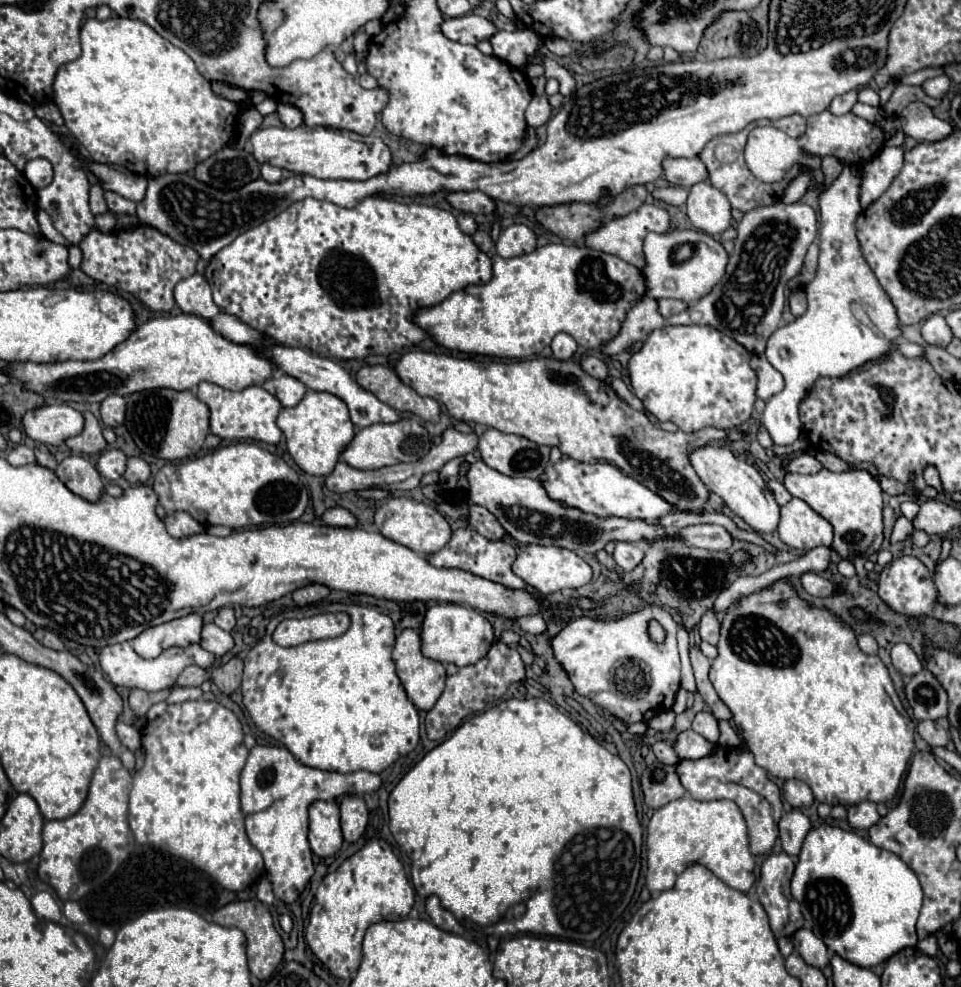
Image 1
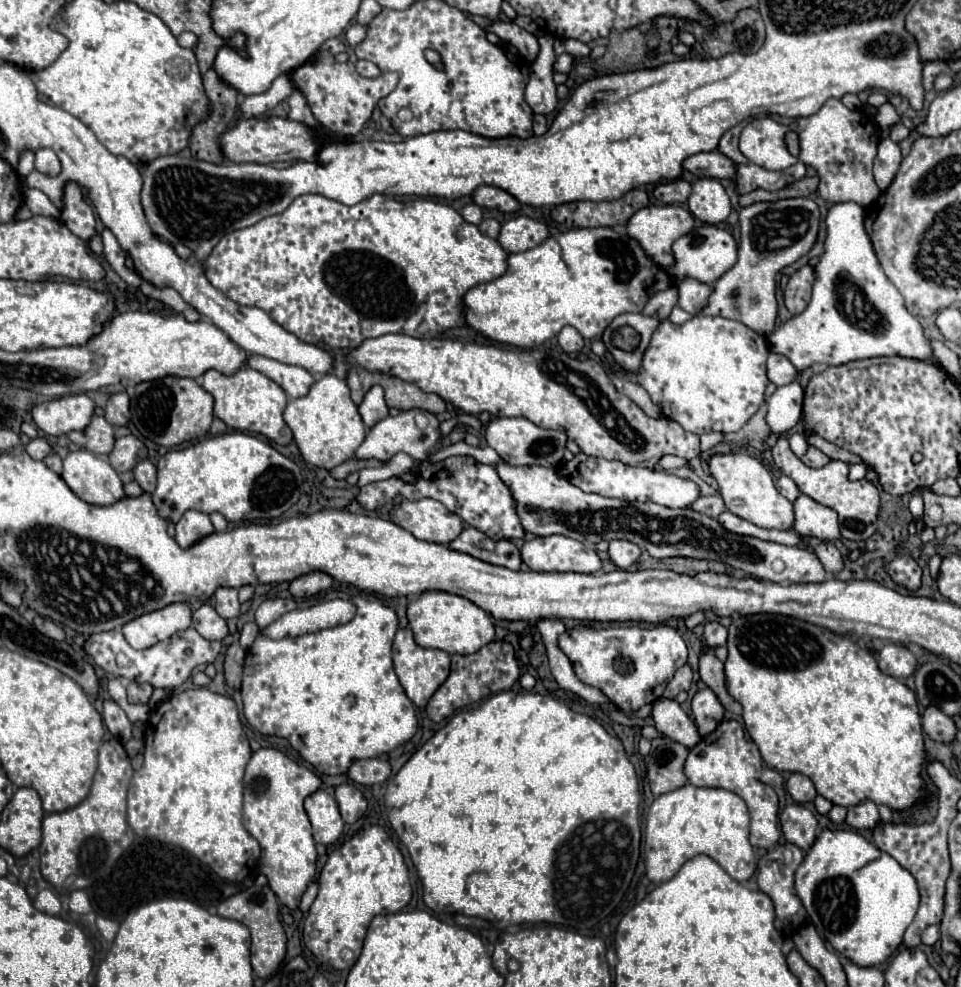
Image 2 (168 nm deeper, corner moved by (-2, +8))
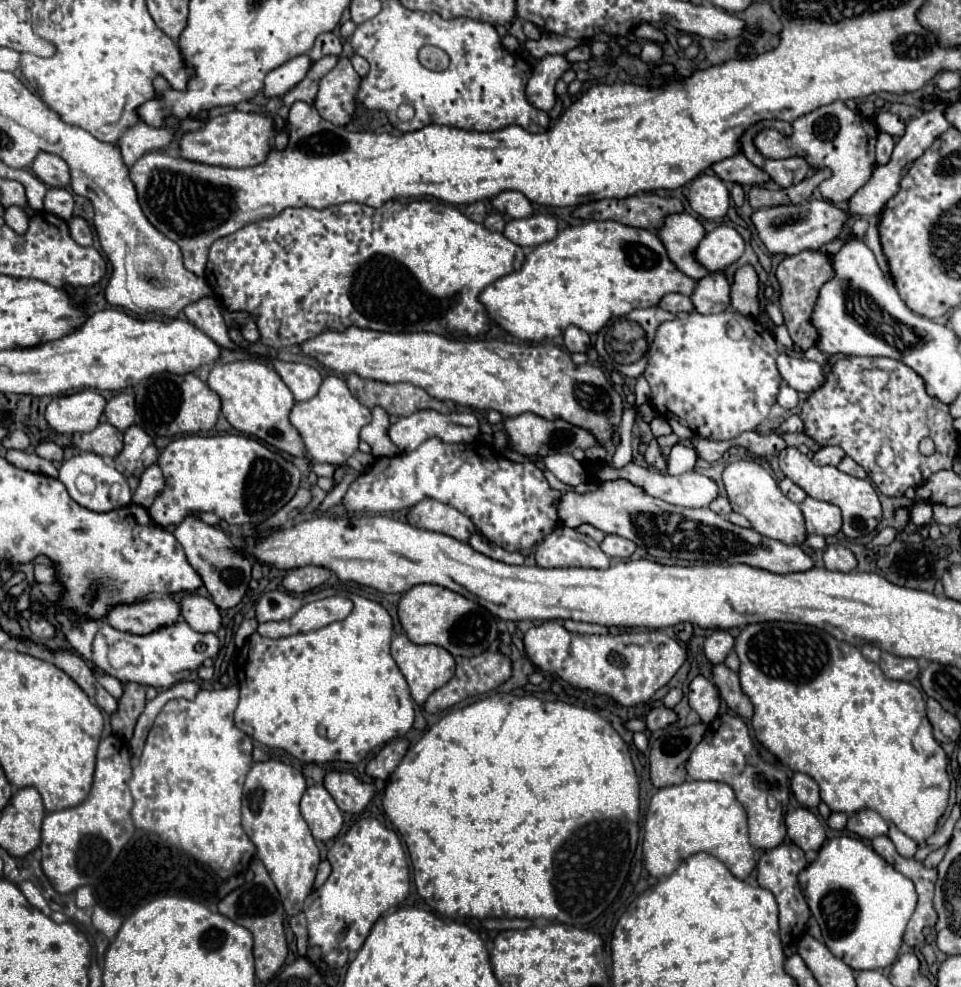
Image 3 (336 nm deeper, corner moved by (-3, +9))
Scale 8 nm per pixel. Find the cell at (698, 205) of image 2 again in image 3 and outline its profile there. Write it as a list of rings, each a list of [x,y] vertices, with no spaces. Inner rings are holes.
[[[702,174],[690,184],[688,202],[696,214],[706,220],[726,216],[730,208],[730,192],[716,174]]]

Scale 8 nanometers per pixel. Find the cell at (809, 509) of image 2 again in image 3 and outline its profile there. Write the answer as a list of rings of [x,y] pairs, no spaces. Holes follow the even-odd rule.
[[[806,498],[800,504],[800,510],[804,514],[806,520],[806,532],[808,534],[822,534],[822,536],[832,536],[840,532],[842,526],[842,518],[840,518],[840,508],[830,504],[830,502],[822,502],[822,500],[814,500],[814,498]]]

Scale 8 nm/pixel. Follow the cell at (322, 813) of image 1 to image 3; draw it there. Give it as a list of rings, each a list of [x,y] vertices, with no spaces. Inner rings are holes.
[[[322,784],[306,788],[300,802],[300,812],[316,840],[328,842],[342,830],[342,812]]]

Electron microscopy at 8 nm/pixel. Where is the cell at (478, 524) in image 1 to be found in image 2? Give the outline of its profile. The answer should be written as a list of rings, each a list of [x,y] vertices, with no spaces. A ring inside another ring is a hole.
[[[447,457],[445,461],[439,463],[431,463],[429,459],[425,459],[419,463],[415,483],[407,483],[401,477],[389,477],[385,481],[377,481],[361,487],[355,499],[363,509],[373,511],[377,507],[387,505],[397,495],[405,497],[407,501],[417,501],[425,497],[441,501],[449,511],[459,515],[467,525],[479,529],[483,535],[491,537],[493,541],[499,539],[513,541],[525,537],[525,529],[517,515],[517,503],[511,495],[511,489],[499,479],[495,467],[483,465],[473,457]]]

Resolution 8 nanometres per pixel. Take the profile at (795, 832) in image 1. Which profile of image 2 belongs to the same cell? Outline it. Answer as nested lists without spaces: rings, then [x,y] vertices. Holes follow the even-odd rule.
[[[793,803],[793,805],[787,805],[779,813],[779,821],[781,821],[781,831],[785,839],[797,845],[801,851],[809,851],[809,847],[813,845],[817,837],[815,815],[809,809],[805,809],[803,805]]]

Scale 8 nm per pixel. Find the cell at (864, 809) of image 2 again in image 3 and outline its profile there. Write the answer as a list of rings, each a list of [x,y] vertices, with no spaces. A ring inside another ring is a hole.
[[[864,808],[864,810],[856,812],[854,816],[850,816],[846,828],[850,832],[858,834],[860,838],[876,838],[876,836],[882,836],[888,832],[888,824],[884,822],[884,818],[870,808]]]

